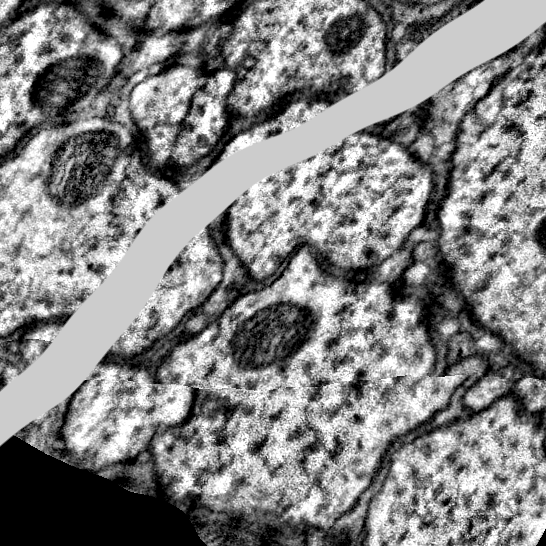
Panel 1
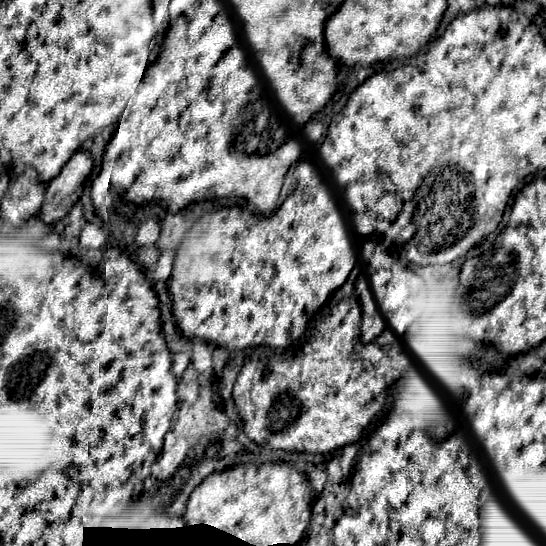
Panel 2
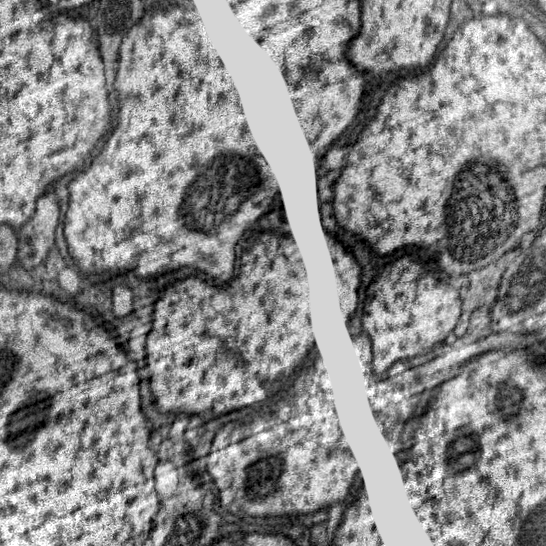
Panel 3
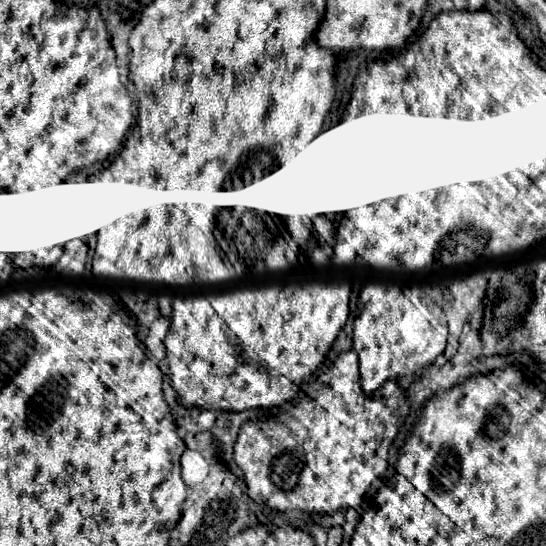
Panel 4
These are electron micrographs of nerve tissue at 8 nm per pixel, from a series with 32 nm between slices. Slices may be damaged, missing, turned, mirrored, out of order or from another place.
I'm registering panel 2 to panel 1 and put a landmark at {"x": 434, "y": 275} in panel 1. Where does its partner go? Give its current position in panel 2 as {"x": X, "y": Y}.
{"x": 130, "y": 241}

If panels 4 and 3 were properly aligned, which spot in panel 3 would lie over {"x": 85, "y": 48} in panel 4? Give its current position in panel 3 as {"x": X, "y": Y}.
{"x": 73, "y": 56}

